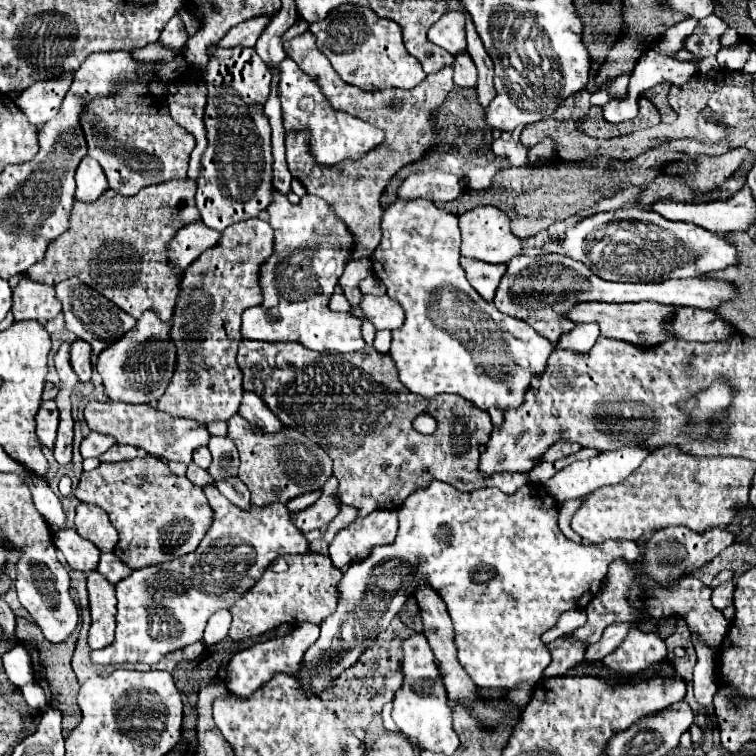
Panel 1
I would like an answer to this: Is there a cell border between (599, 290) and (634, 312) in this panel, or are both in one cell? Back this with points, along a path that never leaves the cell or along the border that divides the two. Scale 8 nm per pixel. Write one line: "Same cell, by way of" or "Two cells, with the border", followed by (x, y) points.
Two cells, with the border (575, 323), (569, 318), (570, 309), (573, 309), (574, 307), (576, 307), (576, 305), (587, 303), (590, 301), (617, 304), (651, 301), (673, 306)

